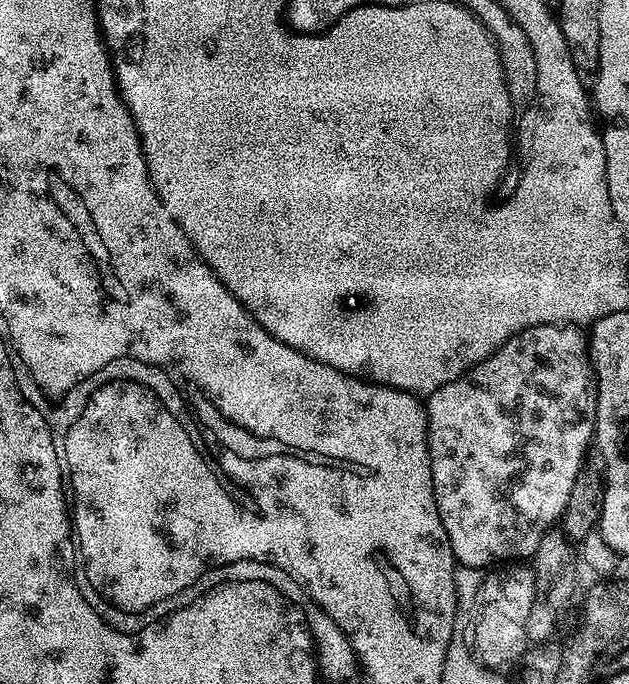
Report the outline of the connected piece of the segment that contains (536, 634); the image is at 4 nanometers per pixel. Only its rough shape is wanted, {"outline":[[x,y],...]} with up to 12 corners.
{"outline":[[563,531],[544,536],[530,567],[533,645],[560,628],[576,596],[577,557]]}

